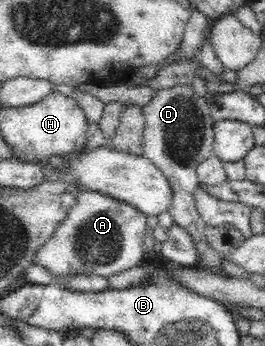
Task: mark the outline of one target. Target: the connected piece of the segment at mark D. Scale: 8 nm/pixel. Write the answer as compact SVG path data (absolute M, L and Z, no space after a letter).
M177 84L172 88L161 89L151 97L149 104L143 106L144 140L143 156L148 158L163 175L167 177L173 198L169 204L168 212L172 215L174 223L183 227L189 235L197 252L202 259L202 266L215 272L227 273L220 268L221 259L212 246L209 246L205 234L206 224L200 217L199 211L193 200L193 193L200 186L197 166L205 158L213 155L214 120L211 117L209 97L198 96L193 92L193 87L187 84Z

